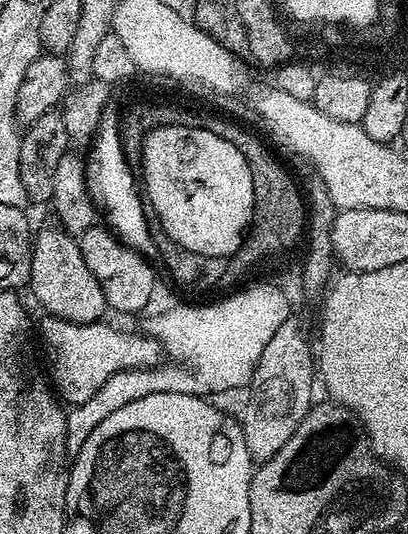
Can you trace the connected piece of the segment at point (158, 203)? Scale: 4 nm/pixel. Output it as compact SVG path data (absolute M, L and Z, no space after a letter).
M166 125L154 128L146 134L143 143L140 181L144 188L144 197L149 208L154 210L164 231L170 229L174 238L181 241L180 247L198 252L204 256L234 256L247 236L253 219L253 185L249 164L232 142L227 141L221 132L213 128Z

